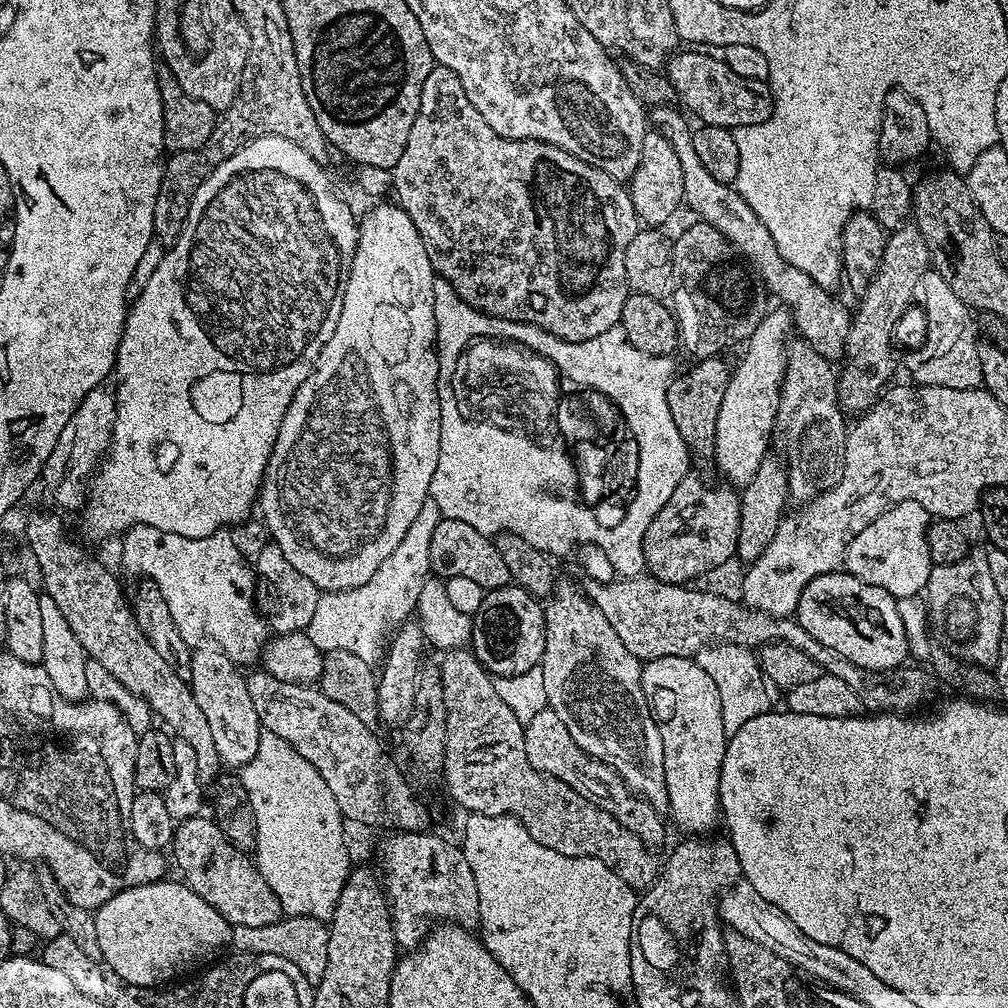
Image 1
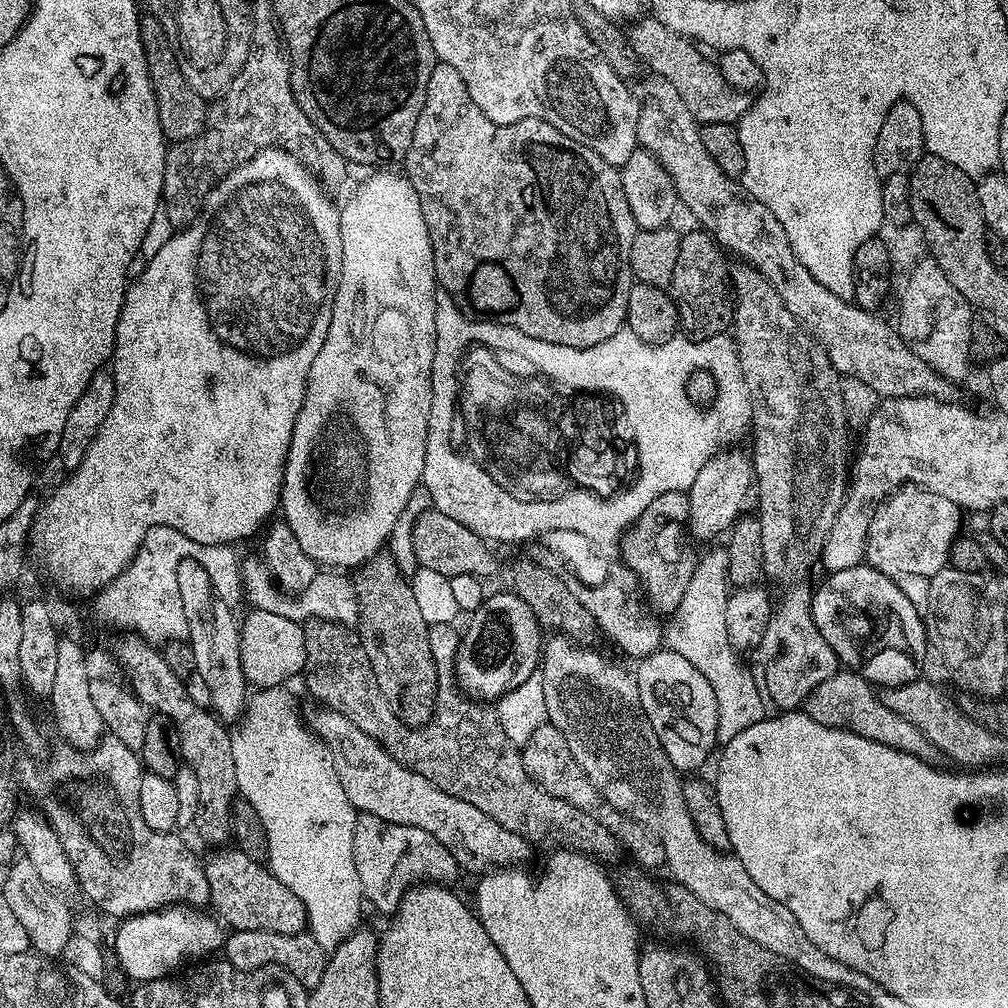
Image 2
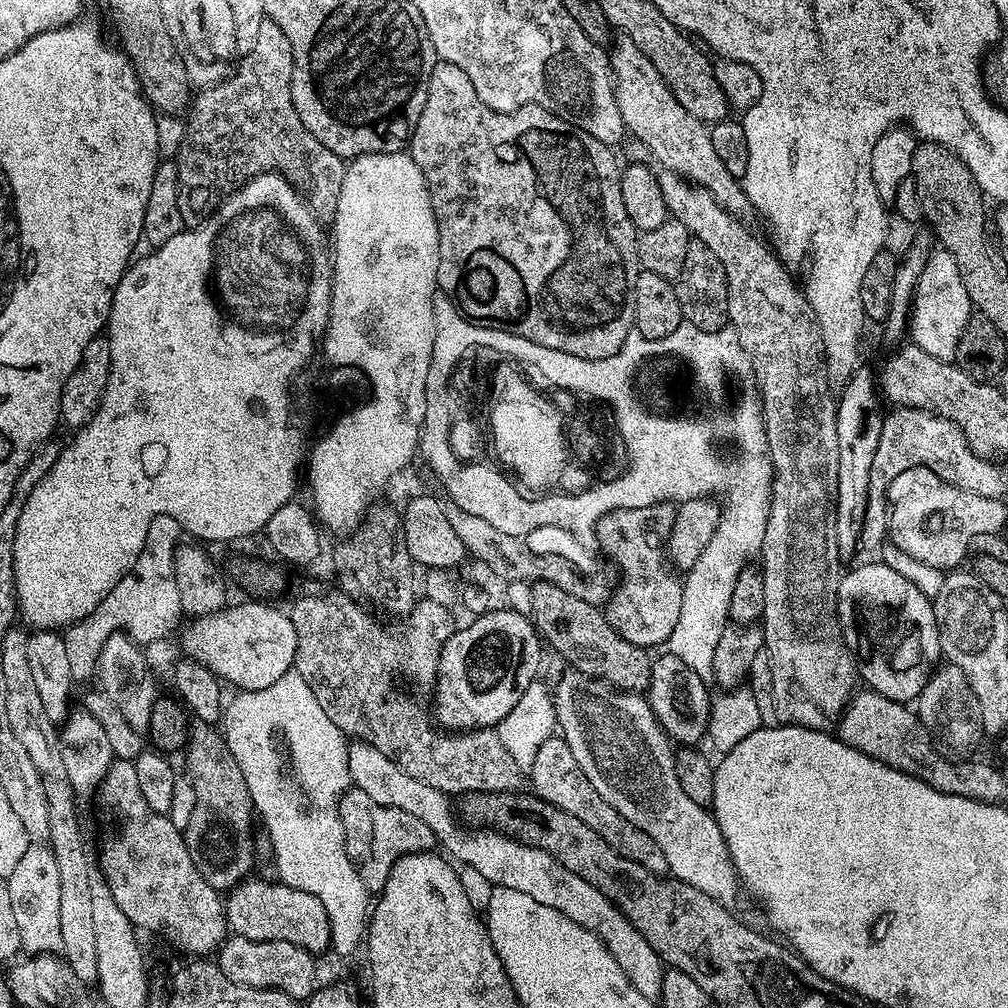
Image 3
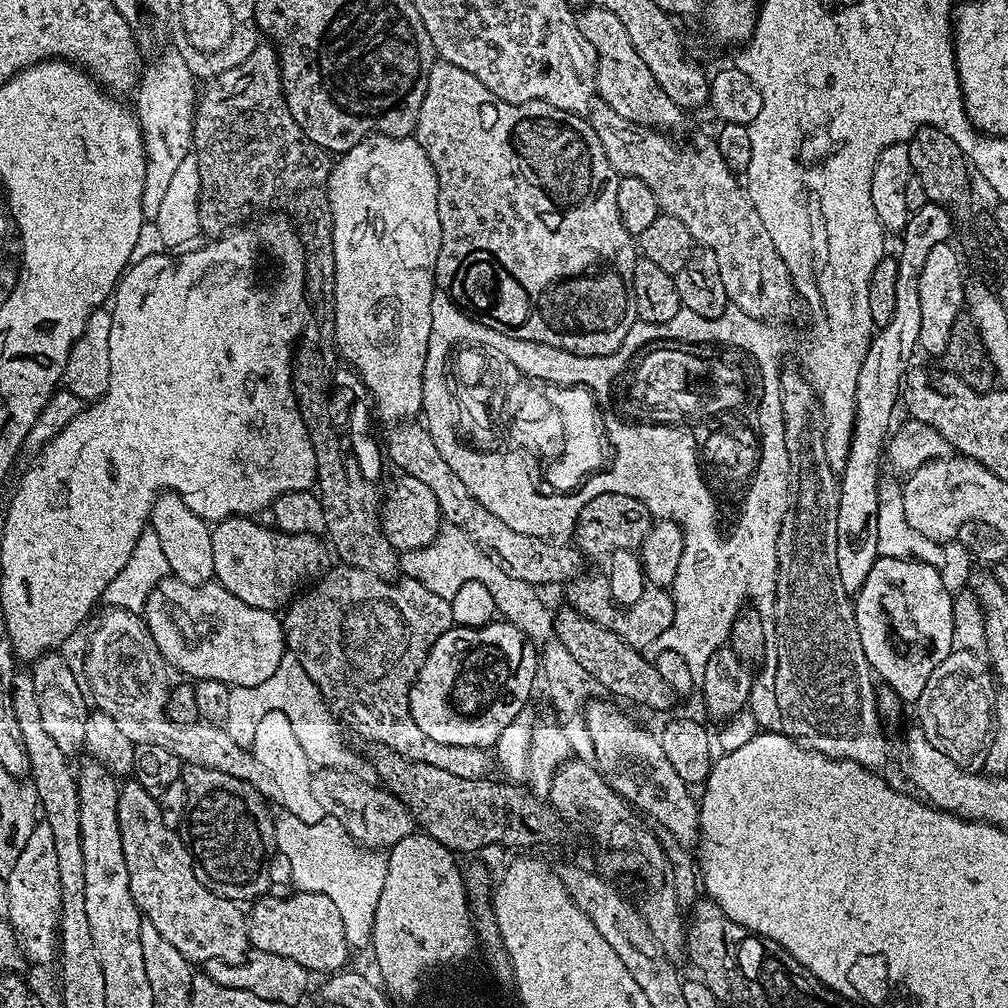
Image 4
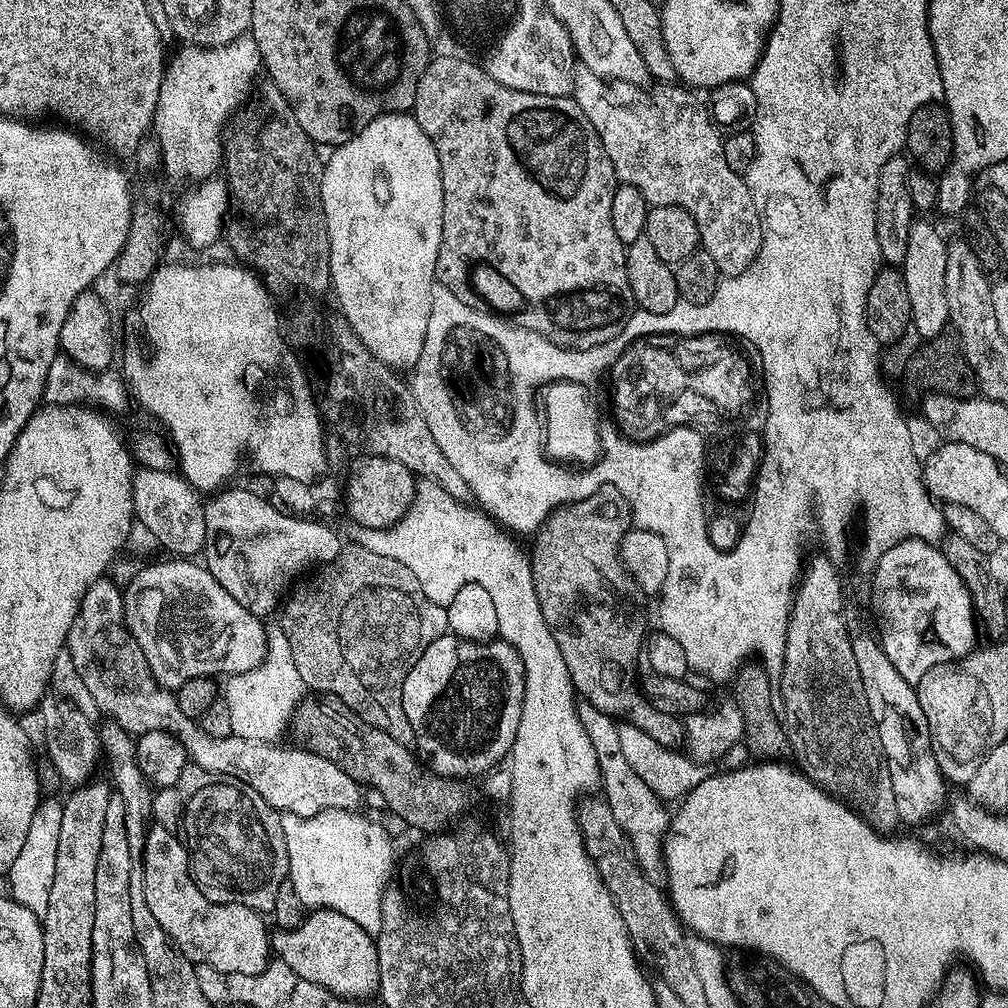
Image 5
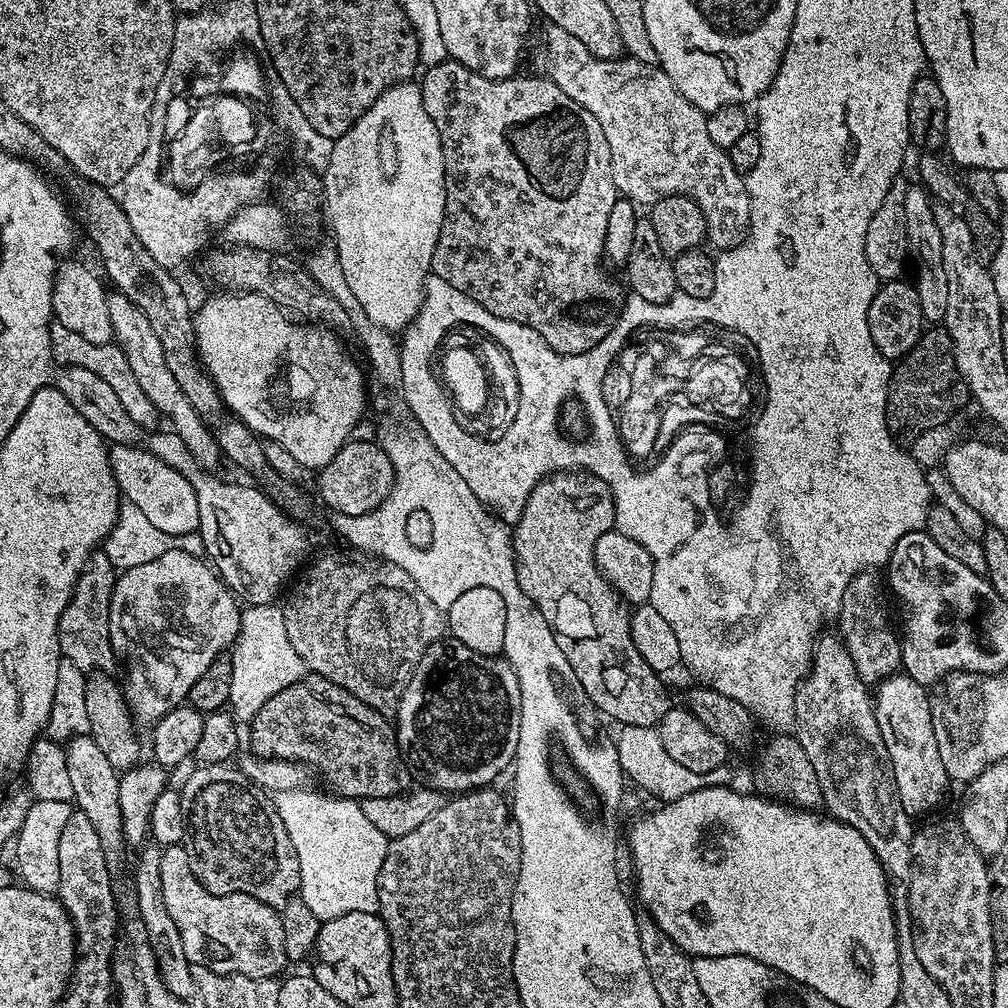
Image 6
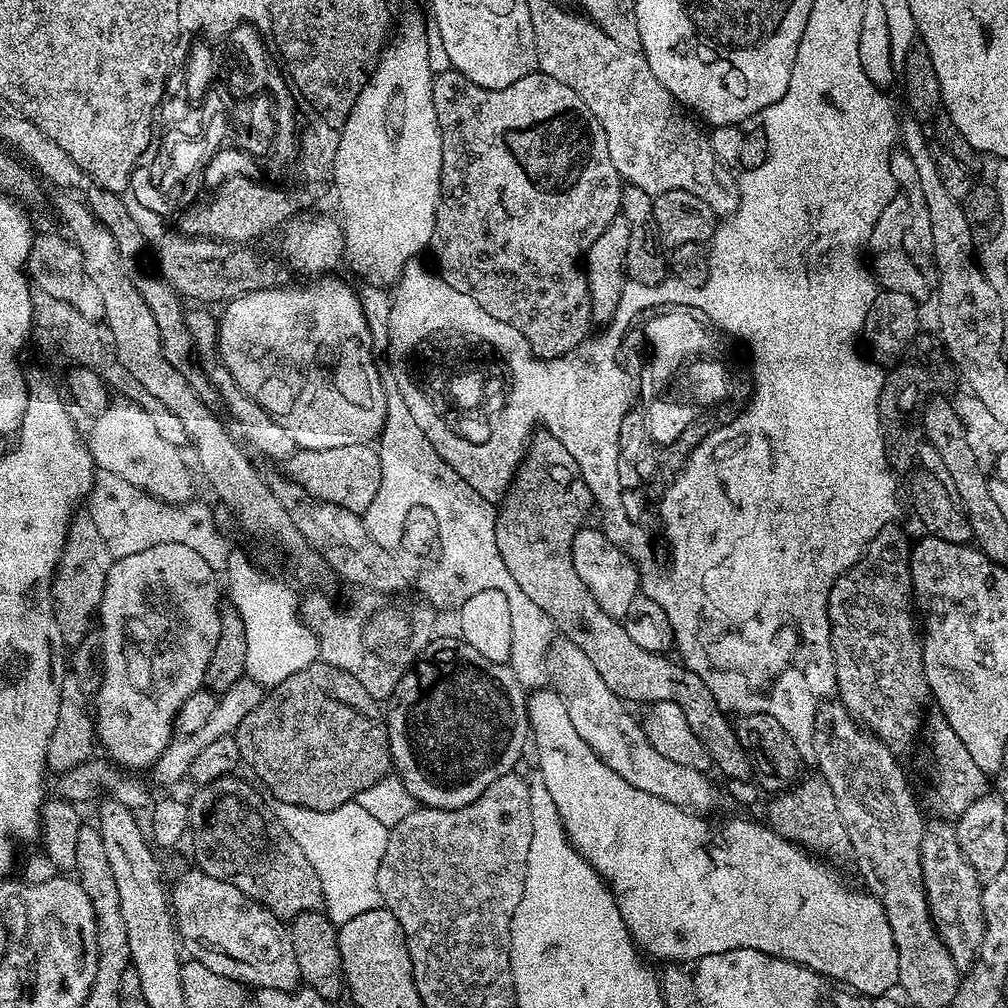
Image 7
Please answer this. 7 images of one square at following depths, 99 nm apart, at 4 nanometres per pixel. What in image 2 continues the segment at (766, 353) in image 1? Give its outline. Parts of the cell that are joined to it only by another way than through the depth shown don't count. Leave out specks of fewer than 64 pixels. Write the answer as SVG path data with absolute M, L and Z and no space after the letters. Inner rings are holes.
M717 451L716 455L698 470L698 478L688 487L688 526L691 539L712 540L716 535L727 533L745 511L748 491L754 488L754 473L749 453Z

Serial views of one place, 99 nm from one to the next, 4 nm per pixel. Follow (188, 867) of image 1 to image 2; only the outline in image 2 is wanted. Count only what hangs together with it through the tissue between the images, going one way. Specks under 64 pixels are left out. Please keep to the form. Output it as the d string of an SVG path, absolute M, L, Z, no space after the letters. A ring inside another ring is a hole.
M220 846L204 860L202 867L208 883L208 899L213 913L229 929L266 930L274 934L296 934L305 931L308 915L302 902L289 888L282 886L261 862L252 861L236 846Z

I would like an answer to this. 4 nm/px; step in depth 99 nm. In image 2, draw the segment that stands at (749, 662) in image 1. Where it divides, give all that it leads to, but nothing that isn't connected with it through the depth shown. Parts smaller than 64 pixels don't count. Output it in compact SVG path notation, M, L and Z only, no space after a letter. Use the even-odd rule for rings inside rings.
M712 552L703 557L702 566L697 567L695 576L690 578L688 590L677 608L674 619L680 625L680 644L678 651L694 670L702 670L706 682L714 689L718 698L718 734L721 745L730 742L742 730L762 722L766 718L764 704L766 696L758 683L758 676L739 660L737 649L733 648L726 634L726 602L730 595L728 583L728 553Z

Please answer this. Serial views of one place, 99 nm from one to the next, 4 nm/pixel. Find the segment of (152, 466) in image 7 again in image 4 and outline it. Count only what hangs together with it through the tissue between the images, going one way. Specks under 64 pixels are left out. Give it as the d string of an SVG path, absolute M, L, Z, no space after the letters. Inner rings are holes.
M161 492L152 504L150 526L158 534L159 545L169 563L169 573L175 579L194 585L206 584L213 579L212 528L209 521L203 520L185 497L176 492Z

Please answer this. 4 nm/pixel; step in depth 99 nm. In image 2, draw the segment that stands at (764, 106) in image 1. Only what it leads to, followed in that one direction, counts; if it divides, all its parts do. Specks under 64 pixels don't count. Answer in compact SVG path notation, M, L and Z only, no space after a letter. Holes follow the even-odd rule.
M640 18L627 29L628 41L632 49L640 57L645 65L648 64L653 73L661 76L674 90L678 90L682 102L686 102L686 110L700 124L723 124L740 123L746 114L746 110L752 105L753 97L747 92L738 90L722 78L719 63L715 59L708 59L698 52L695 43L687 36L681 36L679 32L662 26L662 22L655 18ZM637 23L637 24L636 24ZM636 24L636 25L635 25Z

